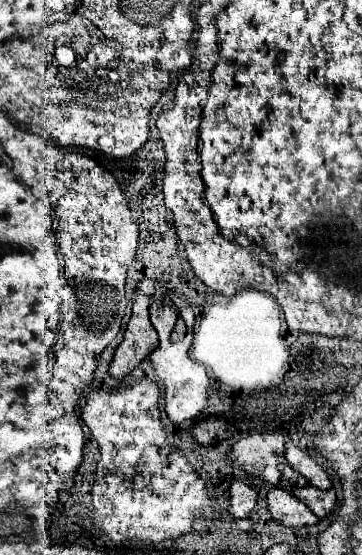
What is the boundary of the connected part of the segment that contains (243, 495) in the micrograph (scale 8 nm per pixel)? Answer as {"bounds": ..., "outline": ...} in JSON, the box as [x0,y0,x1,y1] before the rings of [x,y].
{"bounds":[230,480,258,518],"outline":[[[242,480],[230,484],[230,514],[234,518],[248,518],[258,502],[258,490]]]}

